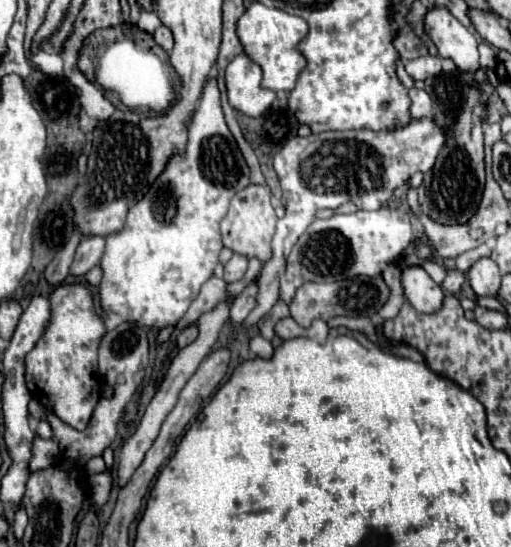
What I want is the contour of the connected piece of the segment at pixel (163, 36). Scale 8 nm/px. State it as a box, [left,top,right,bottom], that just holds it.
[153,25,173,51]

